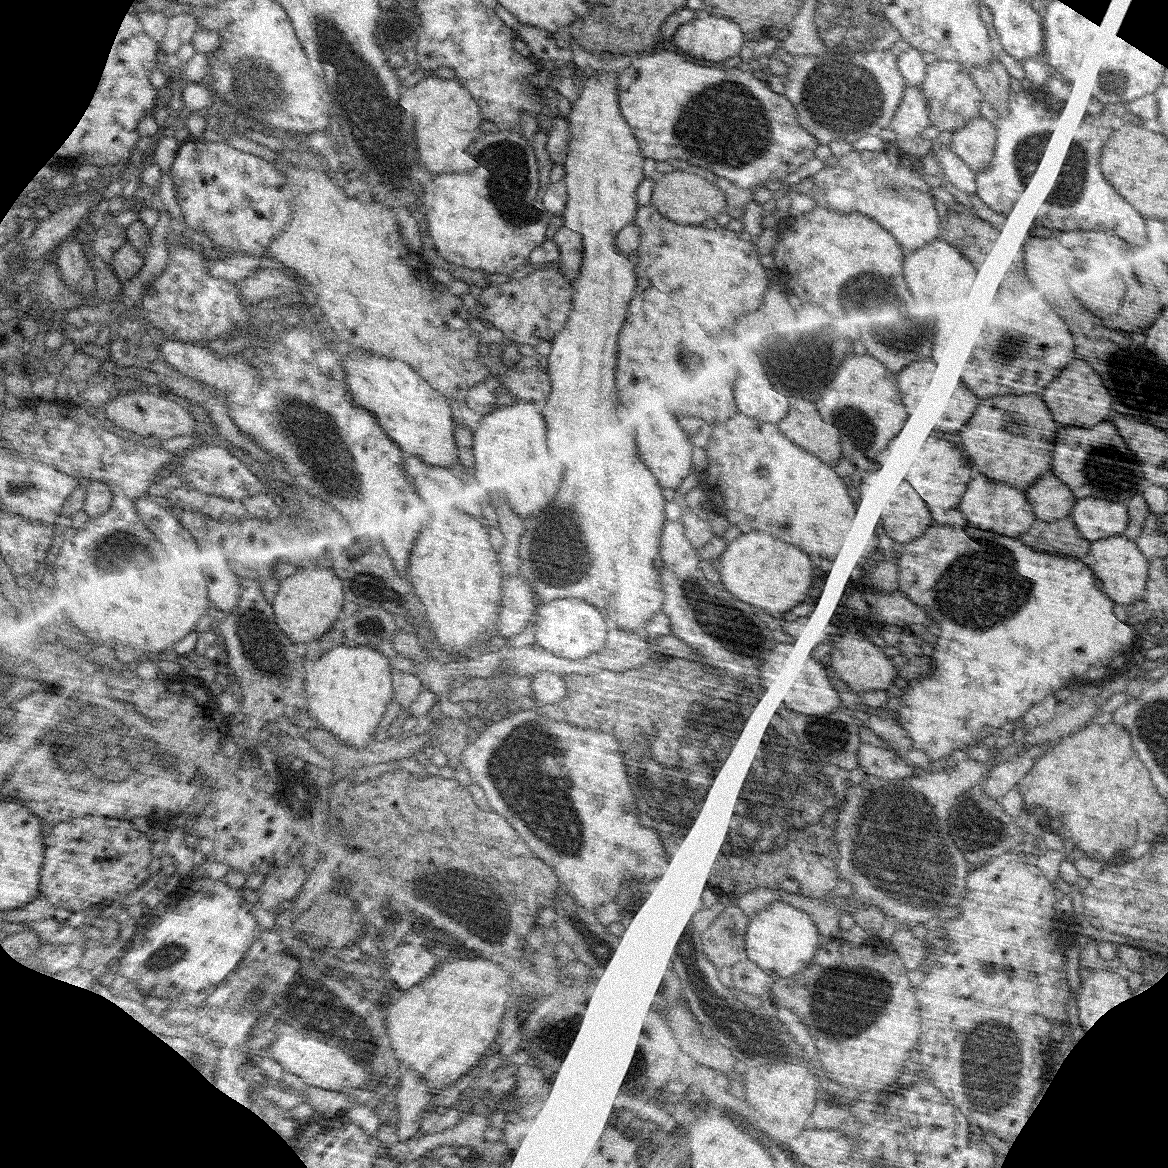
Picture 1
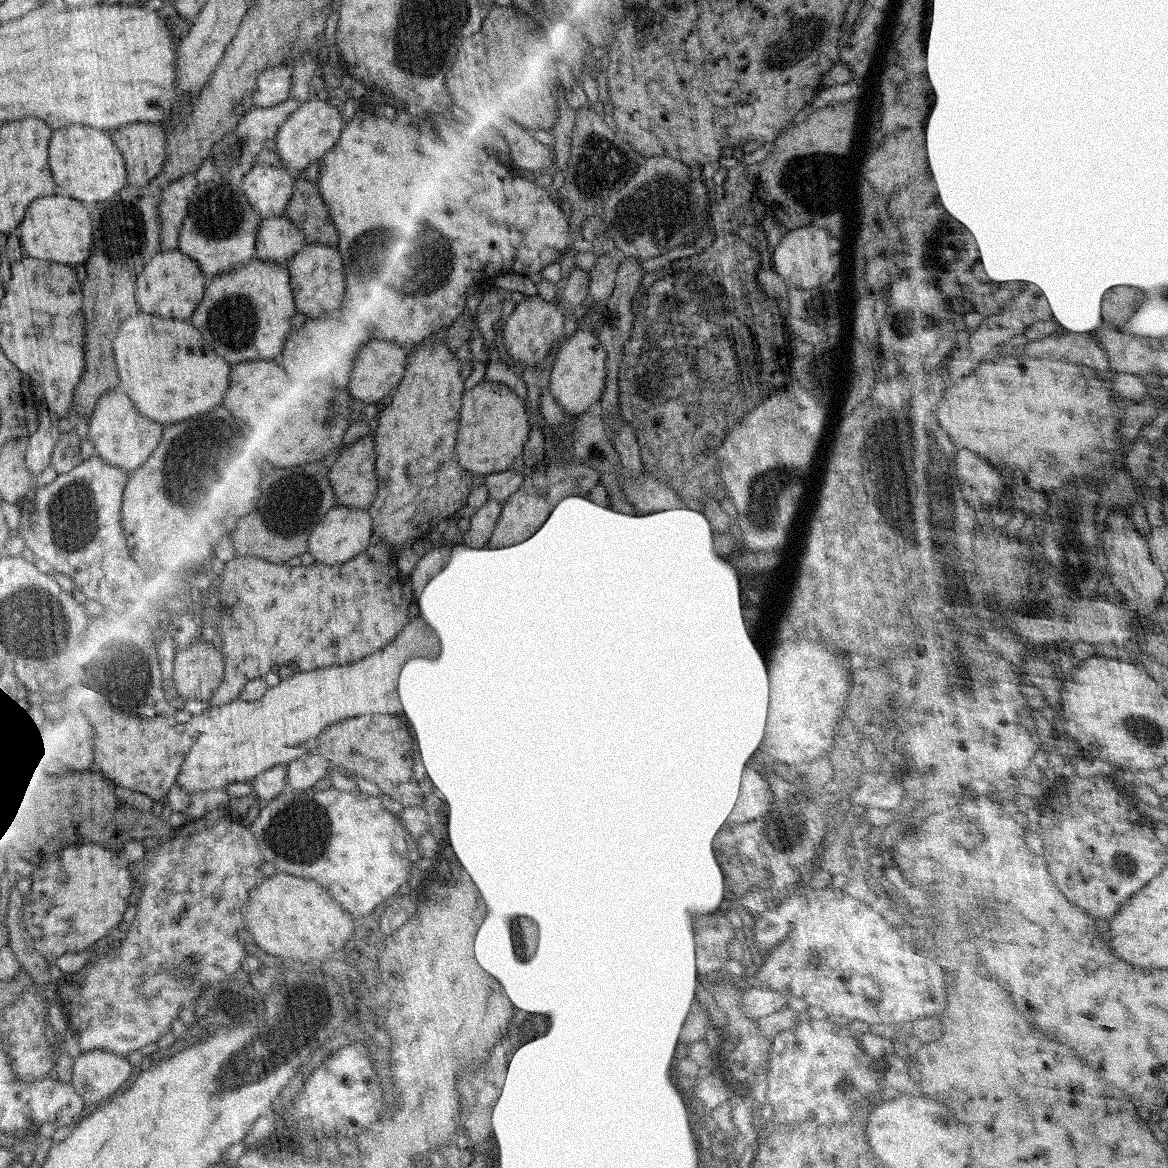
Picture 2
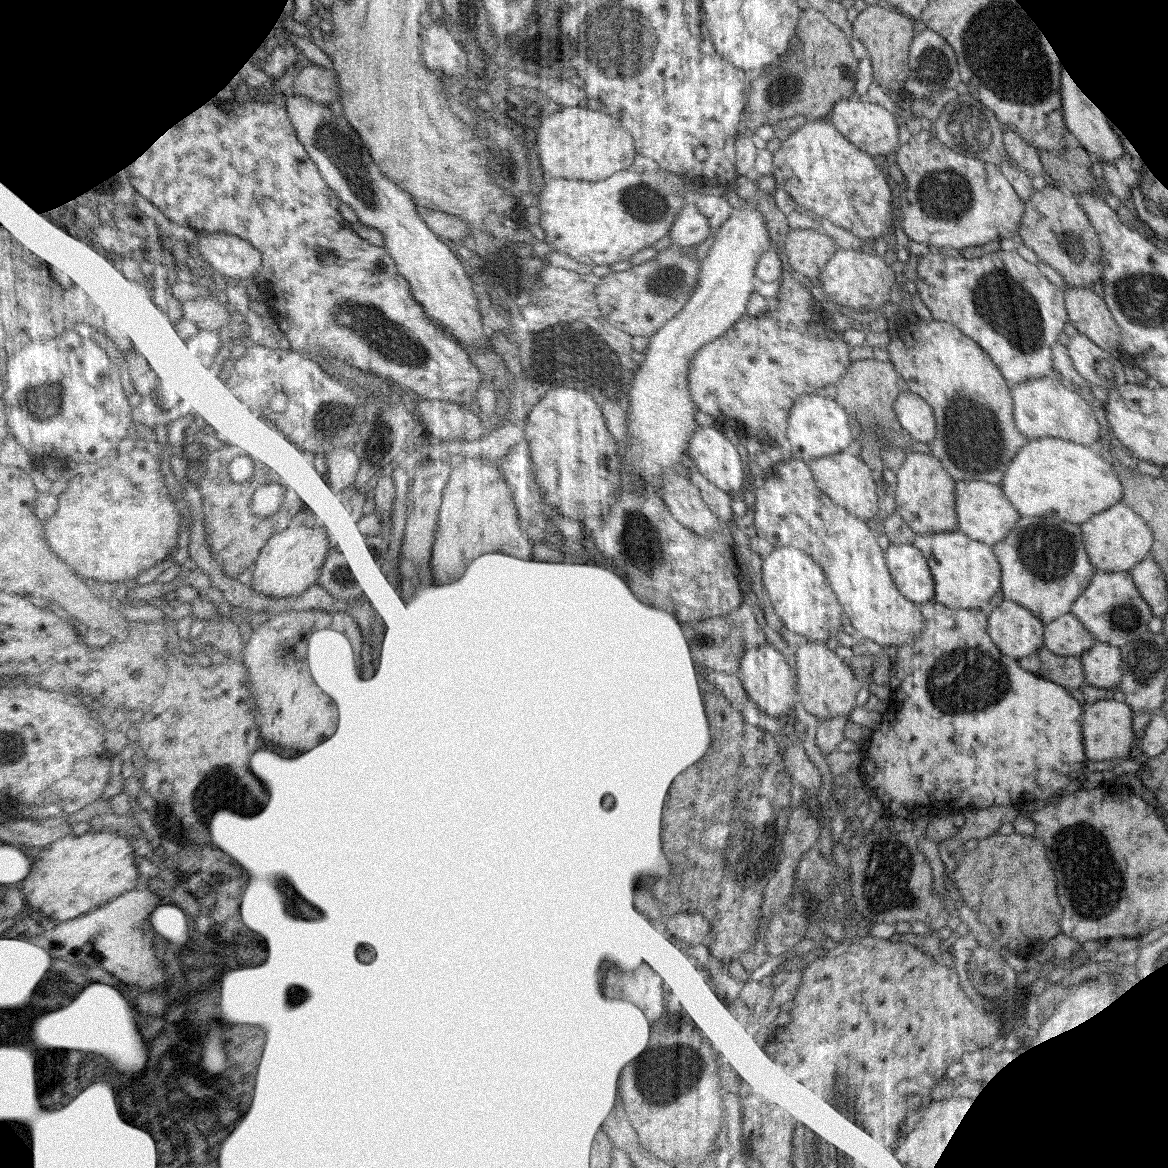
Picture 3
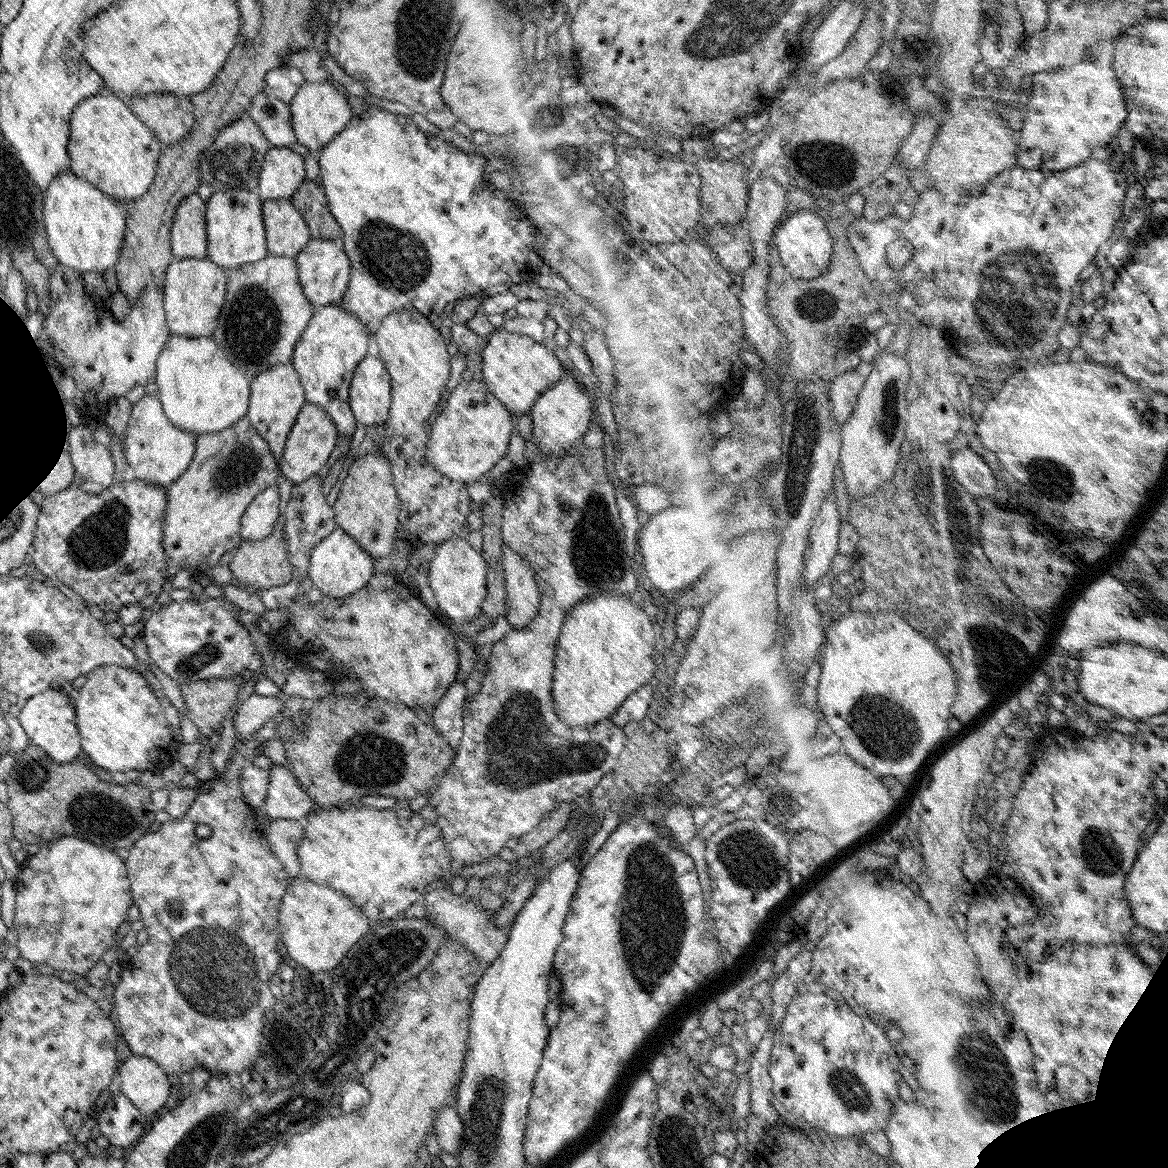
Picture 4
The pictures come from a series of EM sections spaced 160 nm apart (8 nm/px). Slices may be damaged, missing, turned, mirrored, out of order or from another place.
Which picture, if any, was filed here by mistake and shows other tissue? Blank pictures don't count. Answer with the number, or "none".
none

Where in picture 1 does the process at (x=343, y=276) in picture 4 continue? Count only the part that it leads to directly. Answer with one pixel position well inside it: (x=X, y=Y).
(x=997, y=507)

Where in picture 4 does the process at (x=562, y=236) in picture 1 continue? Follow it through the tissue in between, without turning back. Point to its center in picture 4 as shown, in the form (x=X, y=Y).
(x=289, y=801)

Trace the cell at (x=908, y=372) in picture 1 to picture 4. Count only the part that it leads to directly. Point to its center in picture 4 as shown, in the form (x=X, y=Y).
(x=276, y=399)

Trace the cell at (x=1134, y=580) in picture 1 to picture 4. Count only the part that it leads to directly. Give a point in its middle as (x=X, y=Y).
(x=319, y=111)

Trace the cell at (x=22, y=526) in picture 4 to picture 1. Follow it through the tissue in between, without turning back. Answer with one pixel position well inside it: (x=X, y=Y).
(x=952, y=100)

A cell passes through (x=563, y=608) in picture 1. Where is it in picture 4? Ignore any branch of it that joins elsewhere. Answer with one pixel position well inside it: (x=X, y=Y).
(x=674, y=550)

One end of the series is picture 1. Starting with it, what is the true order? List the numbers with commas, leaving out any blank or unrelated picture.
1, 2, 3, 4

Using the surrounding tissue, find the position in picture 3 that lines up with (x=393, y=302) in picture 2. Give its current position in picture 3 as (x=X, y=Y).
(x=944, y=631)

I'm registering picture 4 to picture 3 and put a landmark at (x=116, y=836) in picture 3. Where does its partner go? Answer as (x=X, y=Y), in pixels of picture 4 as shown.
(x=1068, y=691)

